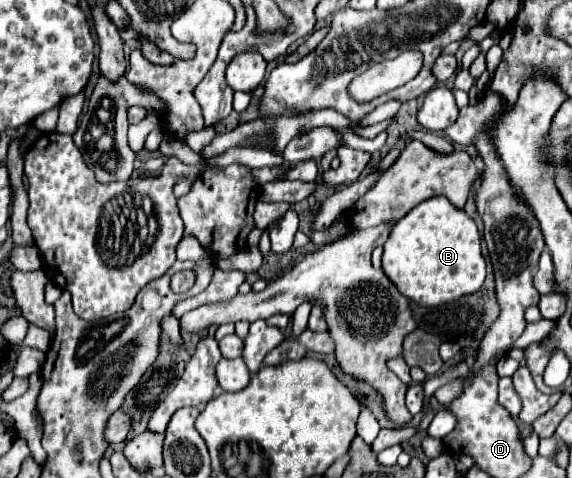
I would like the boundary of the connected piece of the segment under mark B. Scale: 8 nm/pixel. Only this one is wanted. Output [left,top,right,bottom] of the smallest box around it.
[383,196,487,306]

